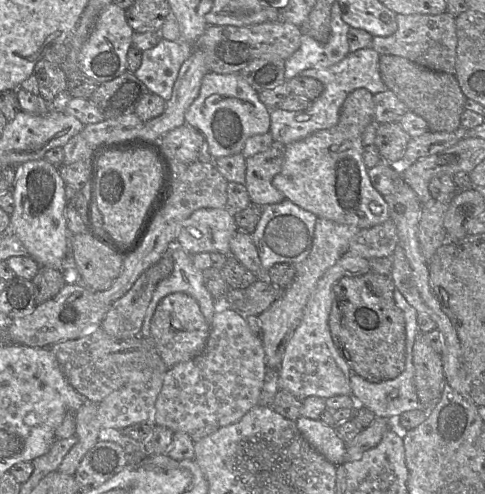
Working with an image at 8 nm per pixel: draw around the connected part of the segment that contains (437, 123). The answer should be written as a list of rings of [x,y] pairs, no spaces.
[[[383,54],[379,55],[379,73],[383,83],[399,100],[428,125],[431,132],[452,132],[460,125],[460,116],[466,101],[453,74],[433,71],[420,66],[404,57]]]

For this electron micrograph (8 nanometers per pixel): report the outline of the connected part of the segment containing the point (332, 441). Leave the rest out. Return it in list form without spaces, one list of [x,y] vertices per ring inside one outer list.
[[[303,416],[295,422],[307,442],[328,461],[337,466],[345,462],[347,445],[338,437],[334,426]]]

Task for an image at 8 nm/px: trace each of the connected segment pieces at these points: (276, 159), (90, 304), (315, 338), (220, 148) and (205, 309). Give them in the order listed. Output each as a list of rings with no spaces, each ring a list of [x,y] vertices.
[[[274,141],[267,150],[246,159],[245,187],[251,203],[264,207],[285,199],[272,184],[273,177],[282,169],[285,155],[286,146]]]
[[[66,284],[54,298],[37,305],[31,314],[13,319],[9,327],[9,341],[42,348],[91,334],[101,328],[102,320],[111,306],[95,300],[94,292],[85,286]]]
[[[348,251],[318,281],[303,312],[300,324],[290,337],[278,369],[278,387],[299,399],[317,396],[323,399],[351,395],[351,370],[331,338],[328,319],[332,306],[333,287],[343,277],[361,276],[370,271],[368,259]]]
[[[209,71],[202,79],[198,97],[185,113],[185,121],[203,134],[215,160],[241,153],[249,137],[270,132],[270,110],[240,73],[217,74]]]
[[[177,245],[171,246],[169,251],[173,258],[173,271],[156,285],[141,327],[140,337],[147,340],[151,340],[150,323],[156,307],[169,294],[182,292],[194,298],[209,325],[219,309],[218,302],[203,284],[202,271],[194,266],[191,256]]]

